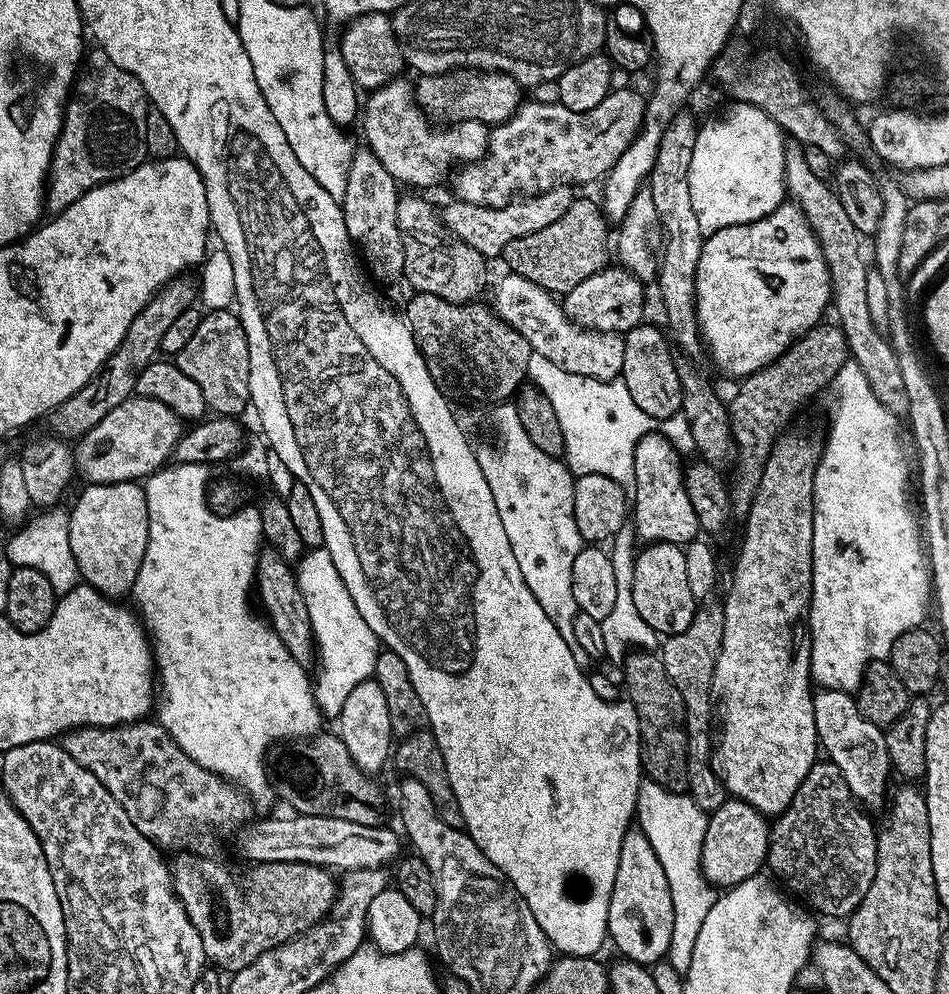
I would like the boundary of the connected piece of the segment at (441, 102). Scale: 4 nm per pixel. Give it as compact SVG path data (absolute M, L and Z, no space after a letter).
M453 68L451 72L420 76L417 81L414 84L416 103L424 115L429 118L437 116L440 122L477 120L487 126L495 126L512 117L522 103L522 86L505 72Z

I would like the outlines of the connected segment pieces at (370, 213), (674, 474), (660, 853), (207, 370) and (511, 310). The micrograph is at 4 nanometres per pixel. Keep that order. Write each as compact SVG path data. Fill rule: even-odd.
M367 146L357 147L353 161L350 162L349 177L342 201L344 221L346 230L353 245L358 249L367 271L381 285L392 284L396 279L399 281L404 275L404 243L400 241L400 228L396 225L398 214L396 190L398 183L385 166L382 166L371 149Z
M653 430L636 443L634 450L634 520L636 516L636 532L644 542L662 544L679 544L687 546L701 535L698 514L694 514L694 506L690 506L690 498L686 498L684 485L684 468L680 464L680 456L676 453L677 445L659 431Z
M644 778L641 779L638 790L635 819L638 821L638 828L653 846L654 854L662 864L662 870L669 882L670 896L673 898L674 926L666 960L672 963L677 974L683 974L690 966L698 930L702 930L702 922L706 922L706 914L710 914L710 906L714 906L718 895L717 889L709 884L700 868L708 816L693 802L691 796L682 792L671 792L658 786L658 782Z
M212 310L201 315L198 330L182 350L175 353L174 362L182 374L189 376L193 382L198 382L202 389L202 398L206 398L209 409L218 416L241 415L240 411L250 404L250 346L246 342L246 330L242 326L239 315L232 310Z
M507 274L496 284L496 293L490 299L490 307L526 342L530 342L533 352L550 358L554 366L562 366L570 374L582 374L595 380L614 380L620 376L622 358L626 346L624 338L618 332L593 332L591 328L582 328L568 319L563 303L558 302L553 293L544 291L534 282L515 274Z

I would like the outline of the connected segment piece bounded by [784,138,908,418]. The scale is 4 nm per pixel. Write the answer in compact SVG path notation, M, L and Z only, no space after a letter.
M791 138L785 139L784 157L784 186L791 203L797 204L804 217L808 219L812 233L818 238L820 249L826 258L826 266L832 279L830 304L834 312L836 308L835 319L838 321L838 327L844 331L851 359L855 360L858 366L862 366L862 374L866 374L870 390L874 390L878 402L882 402L882 406L886 406L886 410L890 410L897 418L903 417L908 410L906 382L902 382L902 370L898 366L891 339L888 339L881 329L876 328L874 320L870 318L866 299L866 274L870 271L870 264L866 259L865 249L864 252L860 249L862 237L858 226L850 222L842 202L836 197L833 185L810 171L801 144Z

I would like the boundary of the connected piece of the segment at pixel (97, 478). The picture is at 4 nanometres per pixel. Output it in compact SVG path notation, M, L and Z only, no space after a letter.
M134 394L122 406L114 406L94 430L90 430L85 436L80 437L74 448L74 468L77 473L85 476L88 484L113 484L114 482L143 481L154 472L160 471L172 460L172 451L178 442L178 438L186 431L180 416L170 410L170 406L162 406L149 396Z

